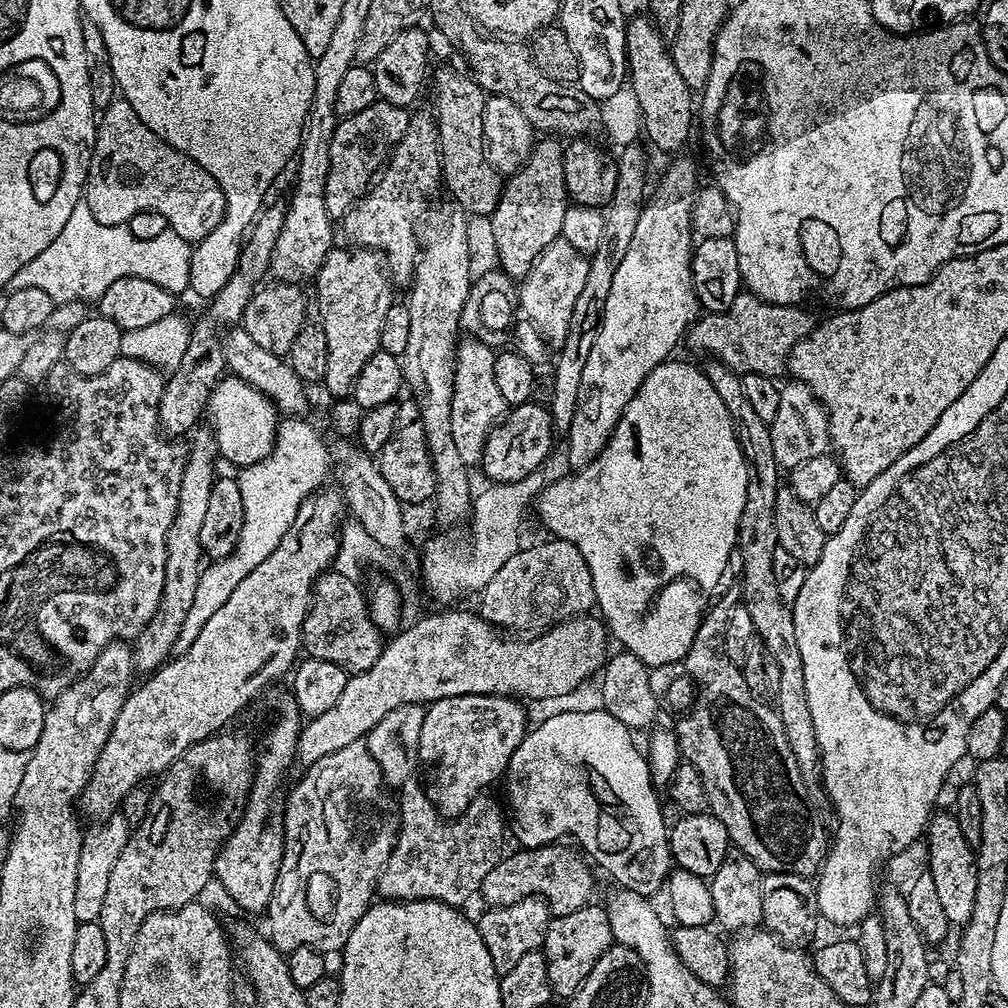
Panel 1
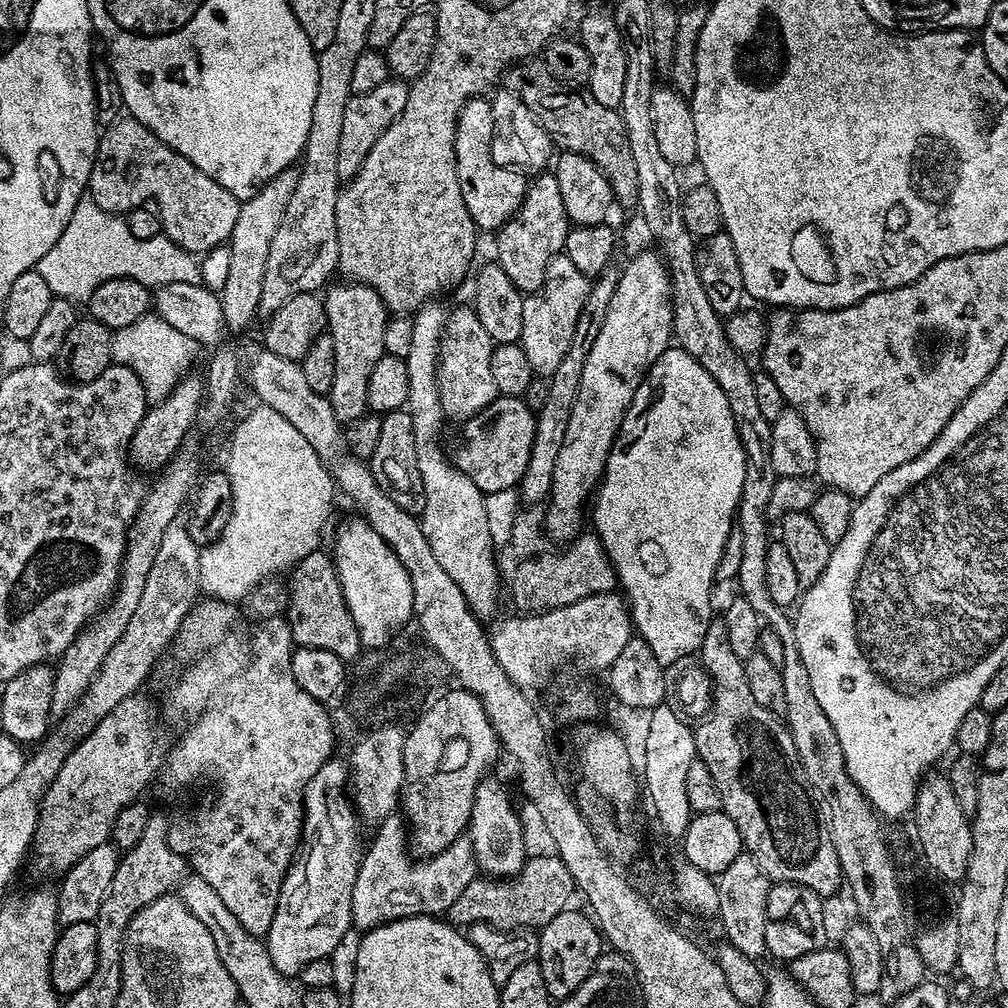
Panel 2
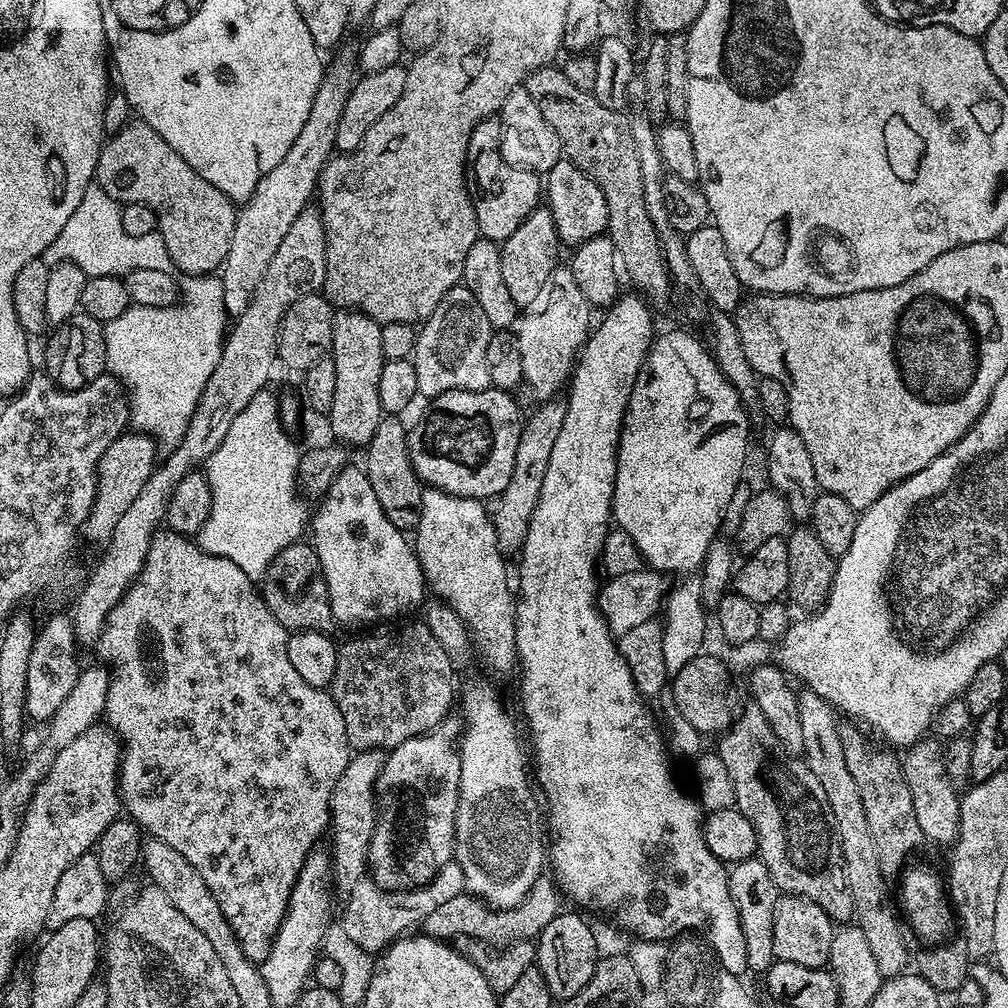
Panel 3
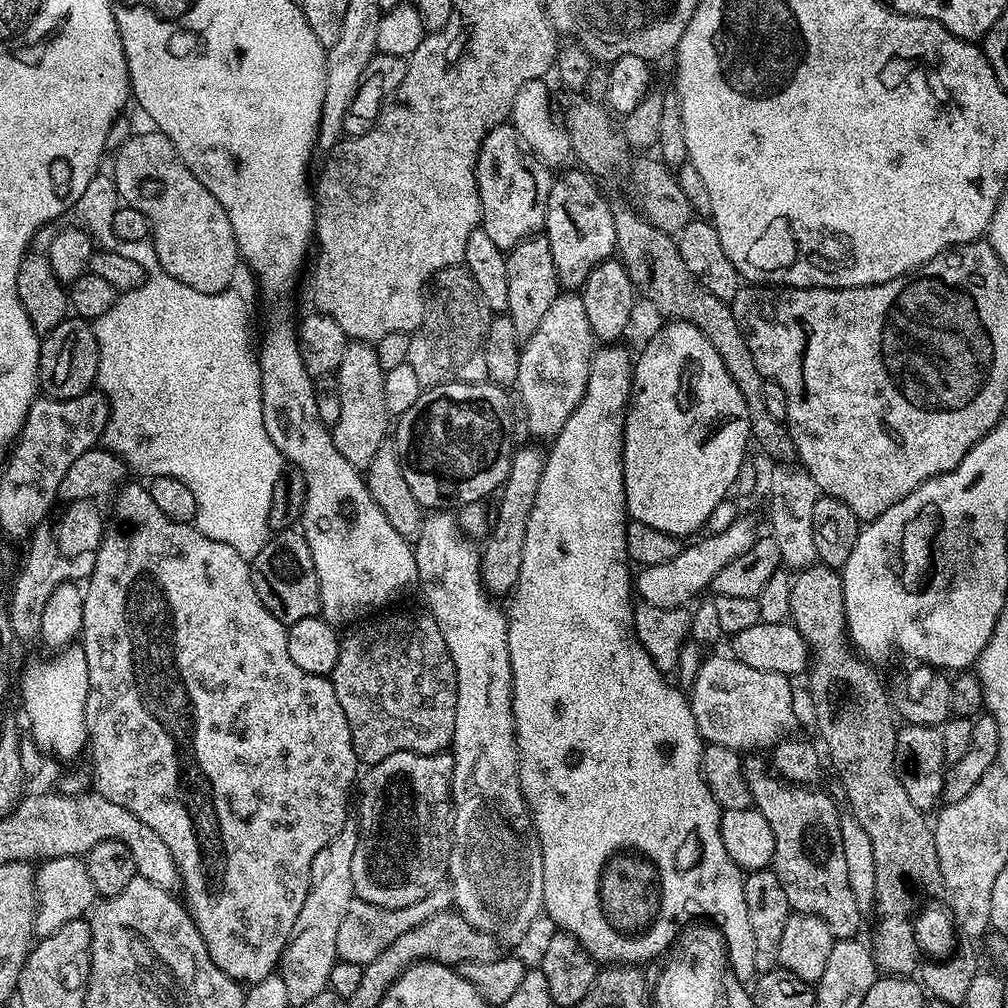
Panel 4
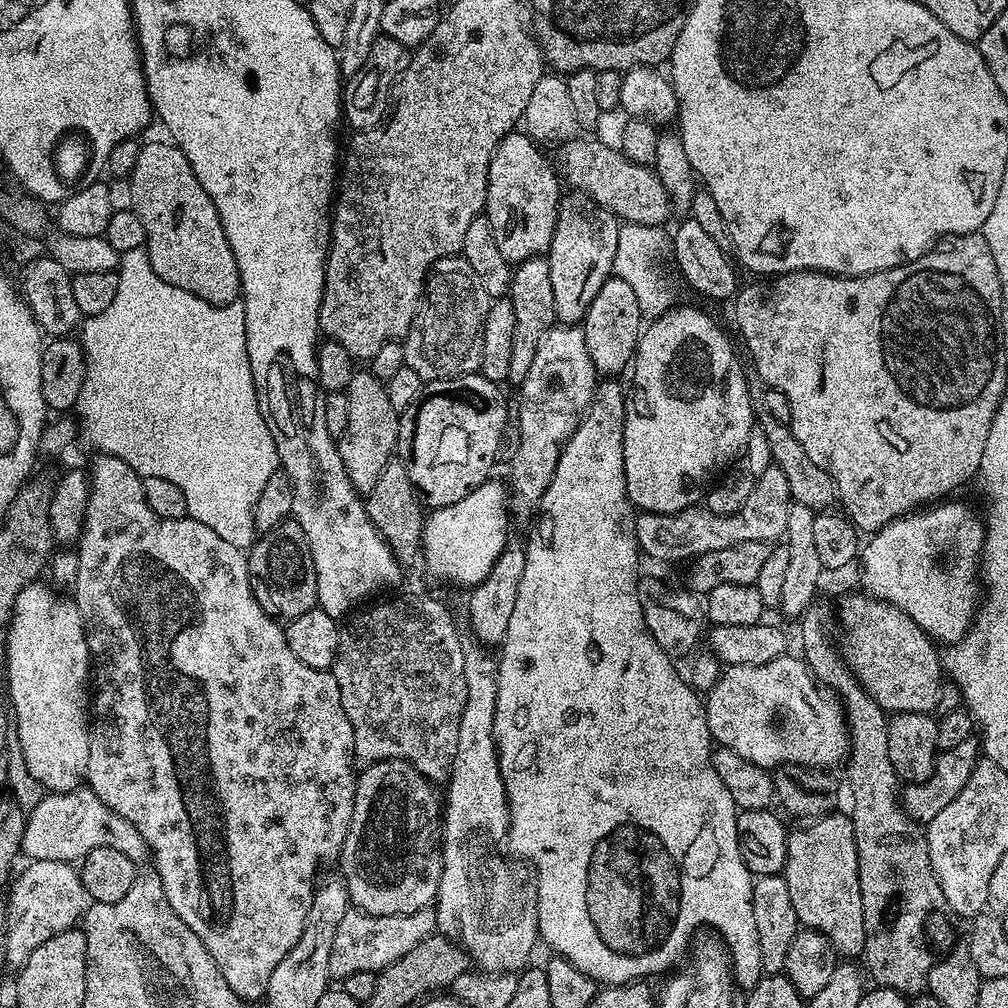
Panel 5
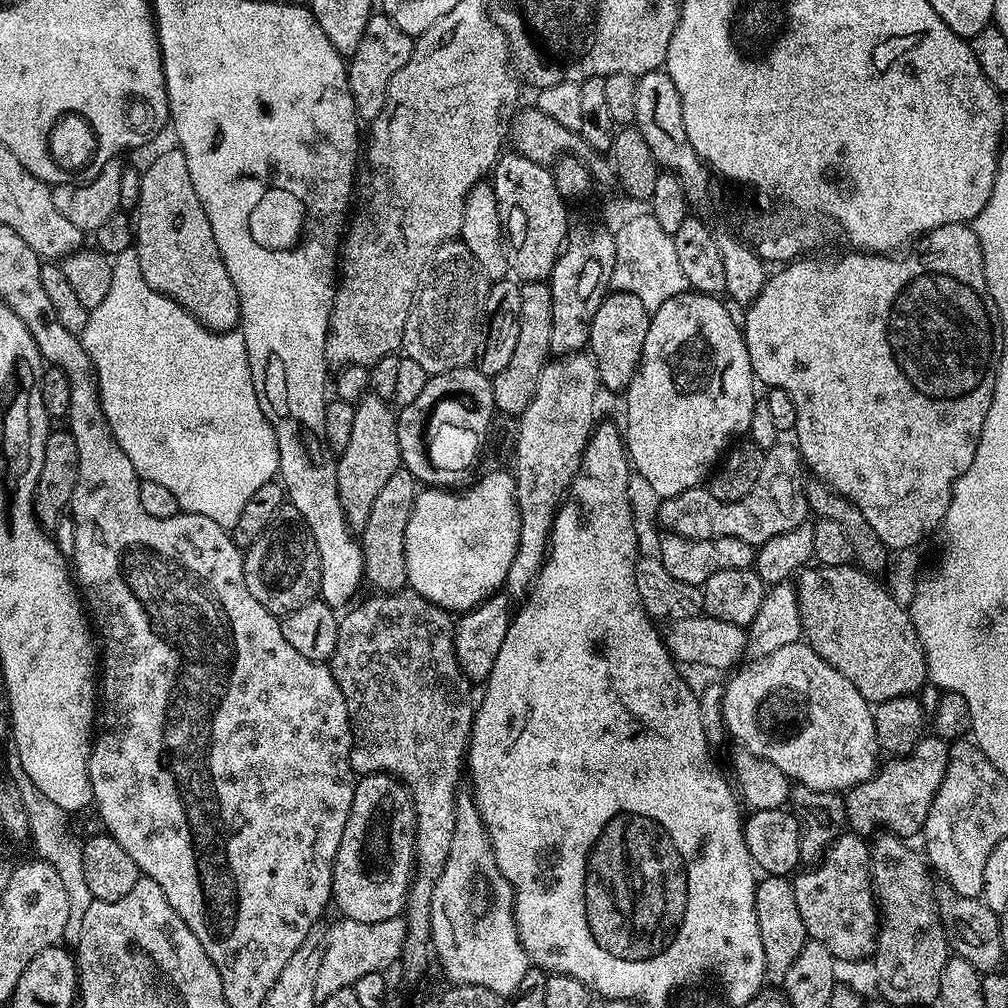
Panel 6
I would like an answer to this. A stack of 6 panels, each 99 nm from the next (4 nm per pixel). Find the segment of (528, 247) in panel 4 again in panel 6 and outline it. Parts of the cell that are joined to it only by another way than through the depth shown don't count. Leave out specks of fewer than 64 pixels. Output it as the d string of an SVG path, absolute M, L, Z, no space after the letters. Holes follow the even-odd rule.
M530 280L520 284L522 310L518 342L506 370L491 377L494 402L497 413L519 417L530 406L534 390L538 390L538 374L542 374L546 361L553 355L550 330L554 326L554 306L552 305L551 283L543 280Z

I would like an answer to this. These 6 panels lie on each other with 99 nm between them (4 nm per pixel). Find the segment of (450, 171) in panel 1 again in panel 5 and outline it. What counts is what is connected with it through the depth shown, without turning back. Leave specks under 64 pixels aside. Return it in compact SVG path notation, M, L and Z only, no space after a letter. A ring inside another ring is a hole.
M513 130L506 134L506 138L498 142L490 162L484 212L490 222L494 242L498 242L498 250L502 250L502 258L506 258L513 266L535 256L544 256L554 238L554 226L558 218L558 206L562 195L562 187L560 188L562 180L557 169L553 165L553 169L548 165L547 158L540 153L540 148L541 145L533 140L527 131Z

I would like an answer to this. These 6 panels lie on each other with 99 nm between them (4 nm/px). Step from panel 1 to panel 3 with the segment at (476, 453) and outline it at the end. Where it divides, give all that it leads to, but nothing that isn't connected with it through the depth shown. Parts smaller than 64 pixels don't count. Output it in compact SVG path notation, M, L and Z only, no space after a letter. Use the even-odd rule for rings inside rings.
M462 282L450 289L434 306L434 314L419 325L416 345L411 354L414 374L418 374L418 393L431 398L450 390L481 392L490 385L490 370L486 370L486 346L494 329L478 298Z

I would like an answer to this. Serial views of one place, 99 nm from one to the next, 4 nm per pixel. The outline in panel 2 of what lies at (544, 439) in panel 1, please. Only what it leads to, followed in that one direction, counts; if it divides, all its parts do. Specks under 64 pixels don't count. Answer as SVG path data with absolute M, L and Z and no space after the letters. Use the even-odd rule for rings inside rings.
M500 396L491 404L486 406L478 413L477 416L469 416L463 421L464 433L458 437L458 443L462 445L462 452L460 452L460 460L455 464L462 466L462 474L466 474L466 478L470 478L470 482L474 482L474 486L478 486L486 494L490 492L497 492L498 490L506 490L507 488L516 488L519 485L522 474L526 474L526 462L530 462L530 446L534 446L534 430L536 429L536 413L529 410L528 405L524 403L519 396Z

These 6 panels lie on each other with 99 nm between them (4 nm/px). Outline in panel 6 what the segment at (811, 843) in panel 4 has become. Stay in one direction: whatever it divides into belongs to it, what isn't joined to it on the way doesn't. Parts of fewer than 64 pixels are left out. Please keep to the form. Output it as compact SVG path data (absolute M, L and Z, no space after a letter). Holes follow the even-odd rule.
M845 831L828 847L819 864L795 873L792 889L809 937L822 942L837 961L860 960L875 953L878 909L872 893L870 844L863 835Z

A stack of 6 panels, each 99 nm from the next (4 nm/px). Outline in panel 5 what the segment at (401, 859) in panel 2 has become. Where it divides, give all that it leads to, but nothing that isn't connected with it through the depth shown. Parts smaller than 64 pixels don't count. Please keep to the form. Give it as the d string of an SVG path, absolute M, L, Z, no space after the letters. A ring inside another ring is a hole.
M429 906L414 910L414 914L393 916L371 916L368 912L350 910L338 922L338 934L334 934L334 946L330 950L330 977L342 982L350 974L359 972L380 972L390 962L398 962L402 954L410 954L418 942L437 931L436 909Z

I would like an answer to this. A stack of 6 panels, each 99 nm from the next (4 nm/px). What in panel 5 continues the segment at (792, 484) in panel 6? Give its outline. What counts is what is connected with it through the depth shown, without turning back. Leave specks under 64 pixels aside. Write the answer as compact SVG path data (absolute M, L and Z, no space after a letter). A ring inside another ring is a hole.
M769 466L760 477L755 477L754 483L746 492L745 505L737 513L716 516L705 506L683 508L681 512L640 512L636 517L636 541L640 543L640 551L645 557L653 556L656 560L685 560L685 562L707 552L726 550L726 546L734 546L738 542L759 540L776 542L783 537L788 511L793 503L790 482L786 482L786 474L778 467Z

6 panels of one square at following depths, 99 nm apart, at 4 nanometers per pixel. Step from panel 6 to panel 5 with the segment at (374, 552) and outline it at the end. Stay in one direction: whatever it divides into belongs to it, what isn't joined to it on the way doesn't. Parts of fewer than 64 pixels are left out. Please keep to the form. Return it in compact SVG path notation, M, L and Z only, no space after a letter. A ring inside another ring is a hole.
M399 458L388 461L386 470L382 470L382 478L378 478L378 486L374 486L374 490L367 493L366 507L370 514L370 522L374 522L374 526L382 534L382 538L388 543L401 566L408 566L415 560L417 563L424 543L426 508L418 490L410 482L406 466Z

